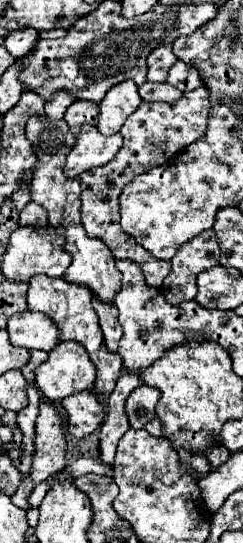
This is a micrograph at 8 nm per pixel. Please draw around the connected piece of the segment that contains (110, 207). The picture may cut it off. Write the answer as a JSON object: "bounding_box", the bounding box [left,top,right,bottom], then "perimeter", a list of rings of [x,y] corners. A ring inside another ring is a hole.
{"bounding_box":[81,87,211,287],"perimeter":[[[199,87],[191,93],[185,93],[175,103],[147,103],[143,101],[141,107],[137,107],[121,127],[121,135],[125,139],[123,147],[119,149],[119,155],[107,163],[107,167],[97,167],[95,171],[83,173],[81,179],[81,223],[89,237],[99,237],[107,243],[115,259],[131,259],[139,263],[147,285],[161,287],[163,279],[171,271],[171,263],[155,259],[151,253],[147,253],[135,239],[131,239],[119,225],[119,195],[135,175],[141,175],[143,171],[149,171],[151,167],[167,163],[177,151],[191,145],[193,141],[201,139],[207,131],[207,113],[211,109],[209,103],[209,91],[205,87]]]}

